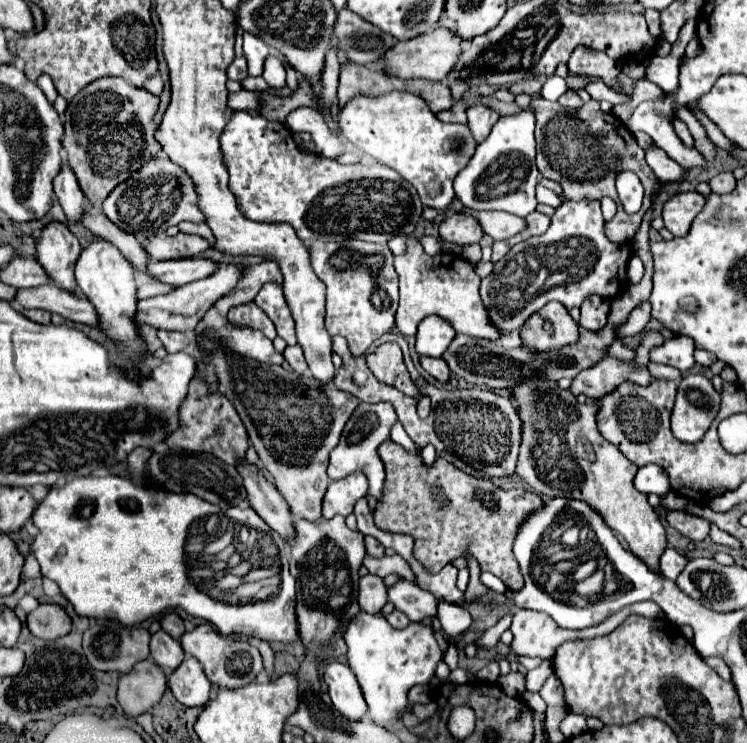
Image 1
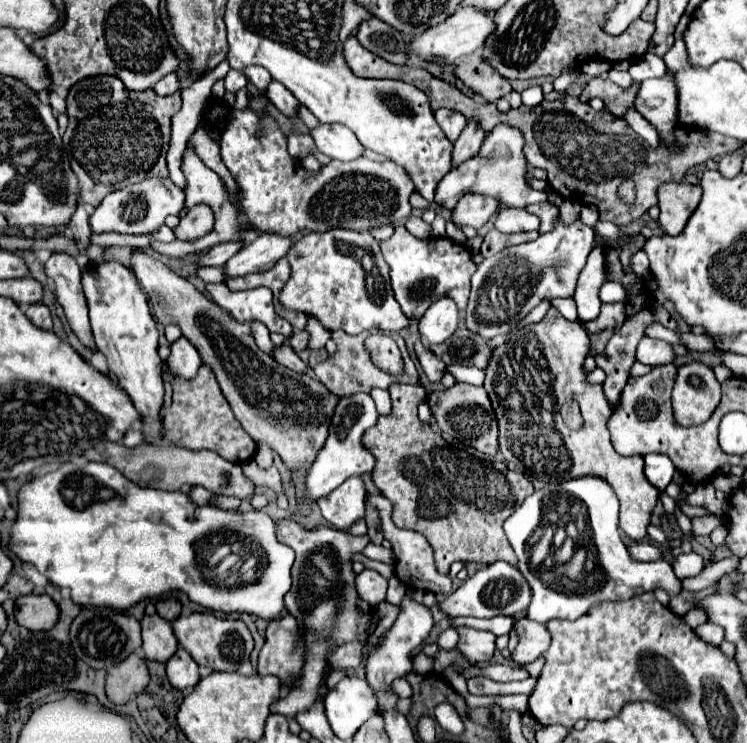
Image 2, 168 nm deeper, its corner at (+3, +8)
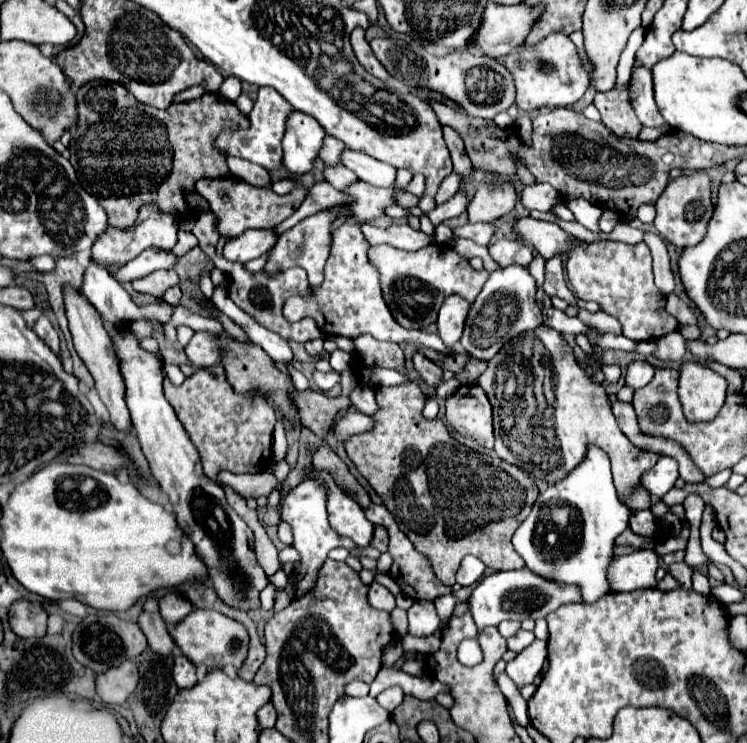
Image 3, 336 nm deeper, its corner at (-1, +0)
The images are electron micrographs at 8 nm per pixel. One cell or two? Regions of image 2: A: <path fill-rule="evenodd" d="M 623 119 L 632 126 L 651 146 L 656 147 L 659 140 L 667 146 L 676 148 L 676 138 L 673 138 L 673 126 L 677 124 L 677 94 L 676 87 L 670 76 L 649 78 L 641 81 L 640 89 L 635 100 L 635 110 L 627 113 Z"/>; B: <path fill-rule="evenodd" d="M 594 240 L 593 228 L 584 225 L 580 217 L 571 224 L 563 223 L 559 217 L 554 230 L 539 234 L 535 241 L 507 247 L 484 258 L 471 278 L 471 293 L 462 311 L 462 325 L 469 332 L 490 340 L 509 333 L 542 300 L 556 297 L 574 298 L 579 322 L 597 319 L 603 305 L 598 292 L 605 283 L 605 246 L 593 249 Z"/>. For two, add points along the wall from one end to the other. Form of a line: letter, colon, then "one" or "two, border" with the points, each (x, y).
A: two, border (635, 110), (653, 126), (657, 134), (662, 138)
B: two, border (593, 249), (587, 256), (586, 262), (578, 274), (573, 296)

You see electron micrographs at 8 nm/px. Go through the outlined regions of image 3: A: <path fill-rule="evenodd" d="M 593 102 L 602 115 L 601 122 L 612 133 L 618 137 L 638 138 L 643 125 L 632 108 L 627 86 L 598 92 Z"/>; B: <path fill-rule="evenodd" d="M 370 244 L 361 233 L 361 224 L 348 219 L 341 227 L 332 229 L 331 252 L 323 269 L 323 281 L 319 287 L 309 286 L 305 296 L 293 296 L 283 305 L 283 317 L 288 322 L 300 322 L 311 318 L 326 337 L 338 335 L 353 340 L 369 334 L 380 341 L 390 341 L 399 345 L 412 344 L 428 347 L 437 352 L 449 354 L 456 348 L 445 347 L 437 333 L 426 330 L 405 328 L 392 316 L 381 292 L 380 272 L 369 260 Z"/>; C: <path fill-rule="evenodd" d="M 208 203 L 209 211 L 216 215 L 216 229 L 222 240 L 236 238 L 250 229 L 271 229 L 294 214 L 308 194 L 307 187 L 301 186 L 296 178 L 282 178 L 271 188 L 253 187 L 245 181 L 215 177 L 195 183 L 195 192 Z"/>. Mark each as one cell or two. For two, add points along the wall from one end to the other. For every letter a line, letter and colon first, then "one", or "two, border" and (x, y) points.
A: one
B: one
C: two, border (298, 183), (289, 192), (281, 195), (270, 188)

